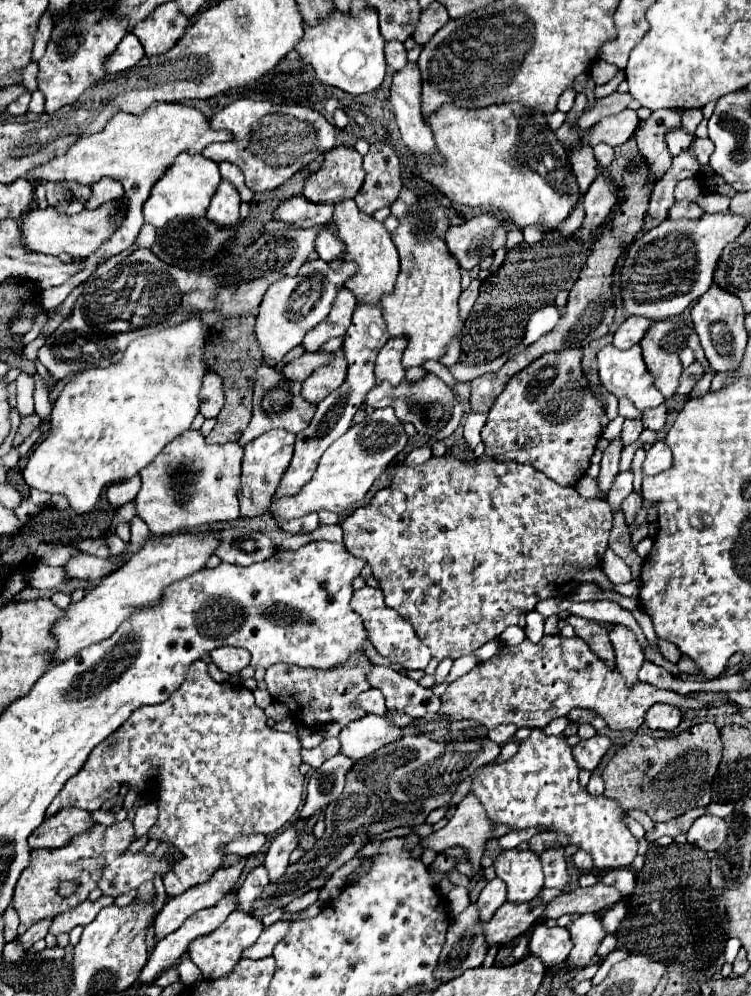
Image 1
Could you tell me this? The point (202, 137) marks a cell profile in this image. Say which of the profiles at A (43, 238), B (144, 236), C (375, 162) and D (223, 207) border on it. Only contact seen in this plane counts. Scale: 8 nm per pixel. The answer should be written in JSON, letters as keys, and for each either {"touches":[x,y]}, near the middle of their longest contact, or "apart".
{"A":{"touches":[110,238]},"B":{"touches":[137,234]},"C":"apart","D":"apart"}

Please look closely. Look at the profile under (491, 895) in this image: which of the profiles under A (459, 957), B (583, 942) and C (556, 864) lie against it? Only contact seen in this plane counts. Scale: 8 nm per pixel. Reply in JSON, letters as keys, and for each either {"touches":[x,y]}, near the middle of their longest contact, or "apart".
{"A":{"touches":[478,913]},"B":"apart","C":"apart"}

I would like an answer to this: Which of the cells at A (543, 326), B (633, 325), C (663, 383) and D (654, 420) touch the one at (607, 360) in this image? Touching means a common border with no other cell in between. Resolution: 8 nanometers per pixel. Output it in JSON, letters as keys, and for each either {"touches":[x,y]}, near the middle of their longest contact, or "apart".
{"A":"apart","B":{"touches":[622,349]},"C":{"touches":[650,373]},"D":{"touches":[653,407]}}

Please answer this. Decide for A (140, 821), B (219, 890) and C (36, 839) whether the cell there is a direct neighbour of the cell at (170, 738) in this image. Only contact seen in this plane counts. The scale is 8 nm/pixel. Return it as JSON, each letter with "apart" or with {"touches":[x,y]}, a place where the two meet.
{"A":{"touches":[157,814]},"B":{"touches":[194,885]},"C":{"touches":[68,807]}}

